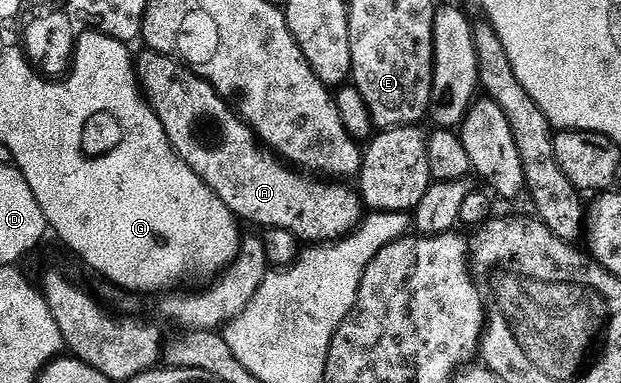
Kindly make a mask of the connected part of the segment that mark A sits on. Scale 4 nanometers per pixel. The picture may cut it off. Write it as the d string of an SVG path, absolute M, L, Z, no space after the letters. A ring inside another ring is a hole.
M146 48L136 58L136 73L139 87L154 115L164 120L164 132L172 148L212 188L220 200L233 212L234 217L243 223L255 222L259 228L274 227L284 229L306 244L329 244L345 238L364 217L364 203L357 189L349 190L349 185L338 180L319 180L306 172L287 168L271 151L263 148L254 137L249 126L237 115L233 106L221 98L203 78L190 73L185 66L166 58L163 54Z

